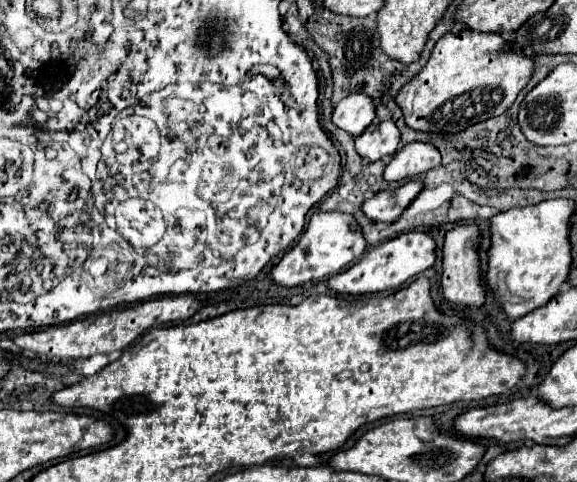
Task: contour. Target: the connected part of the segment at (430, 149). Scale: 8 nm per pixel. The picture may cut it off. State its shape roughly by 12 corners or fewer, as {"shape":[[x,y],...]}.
{"shape":[[411,143],[393,155],[385,181],[413,179],[437,165],[431,143]]}

